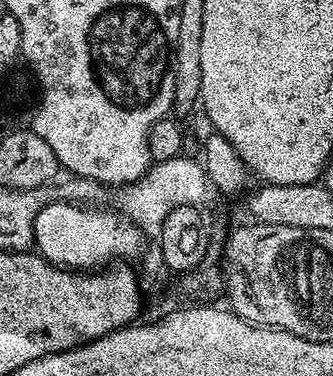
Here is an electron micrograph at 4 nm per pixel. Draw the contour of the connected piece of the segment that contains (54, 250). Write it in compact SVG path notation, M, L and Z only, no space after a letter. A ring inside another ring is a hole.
M77 202L60 203L46 203L35 218L33 227L33 244L36 251L58 268L93 270L118 258L141 256L143 233L137 225L129 221L128 217L115 210L113 213L106 213L99 208L82 206Z

